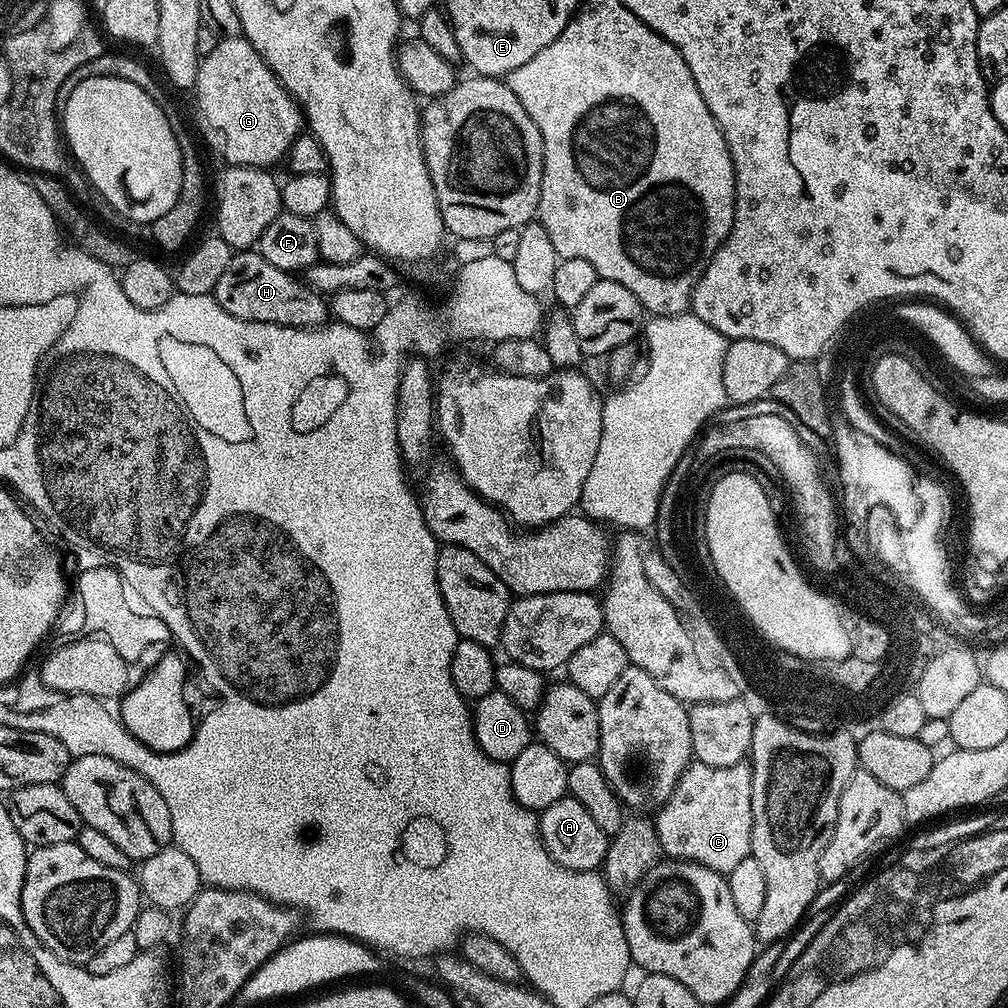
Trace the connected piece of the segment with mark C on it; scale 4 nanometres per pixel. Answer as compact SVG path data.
M689 764L680 775L674 794L655 813L654 823L665 857L692 860L710 870L727 874L752 850L752 765Z

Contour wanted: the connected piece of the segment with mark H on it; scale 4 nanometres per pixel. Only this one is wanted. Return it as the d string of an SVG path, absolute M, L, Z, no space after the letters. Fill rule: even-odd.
M240 250L233 255L230 266L226 266L222 278L218 278L214 295L218 306L222 306L226 314L234 314L234 318L250 322L319 328L330 316L329 301L321 293L293 273L270 266L270 262L266 262L266 258L262 258L256 250Z

